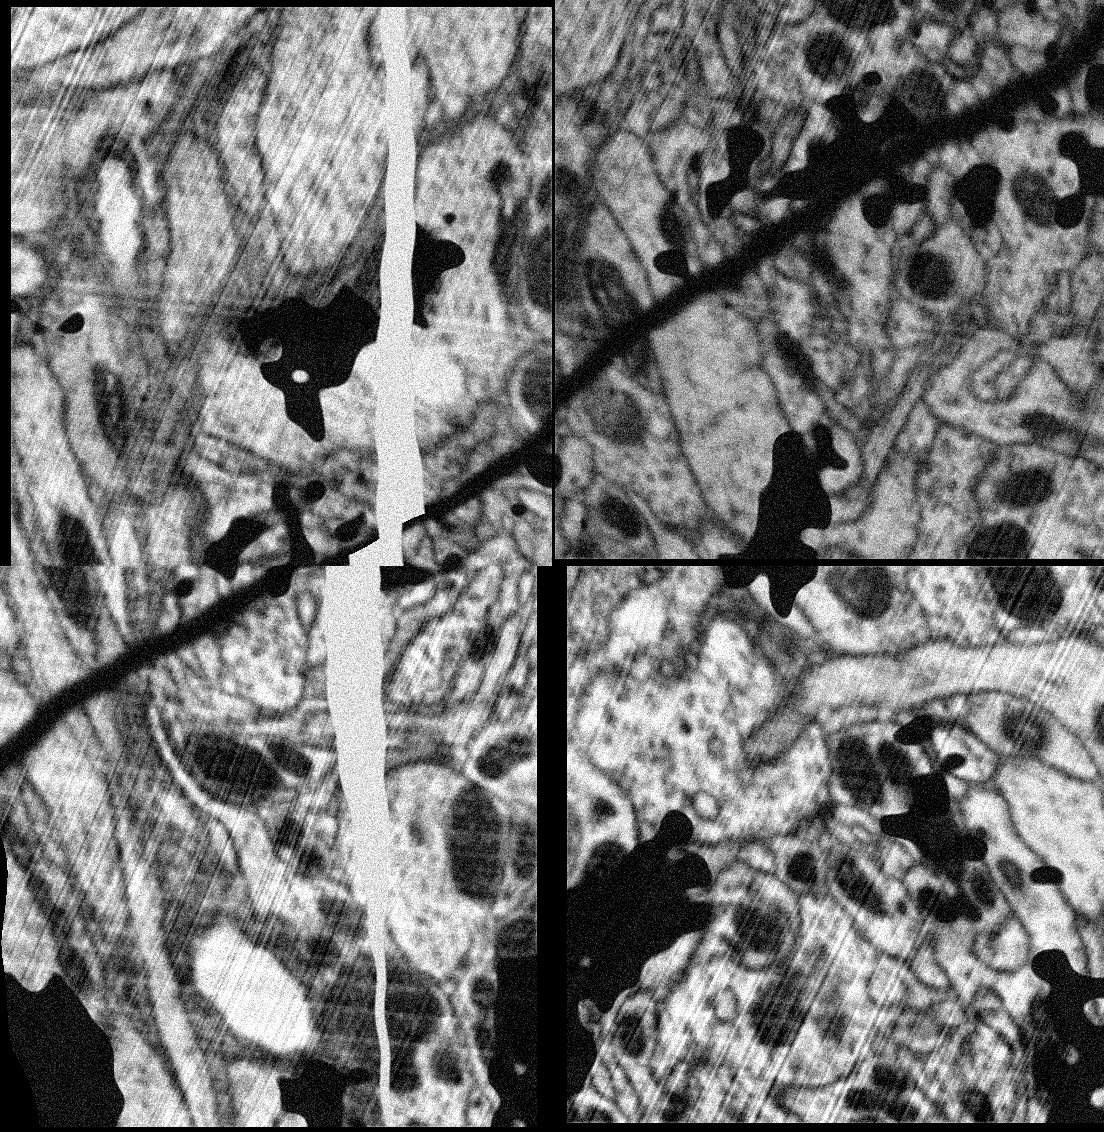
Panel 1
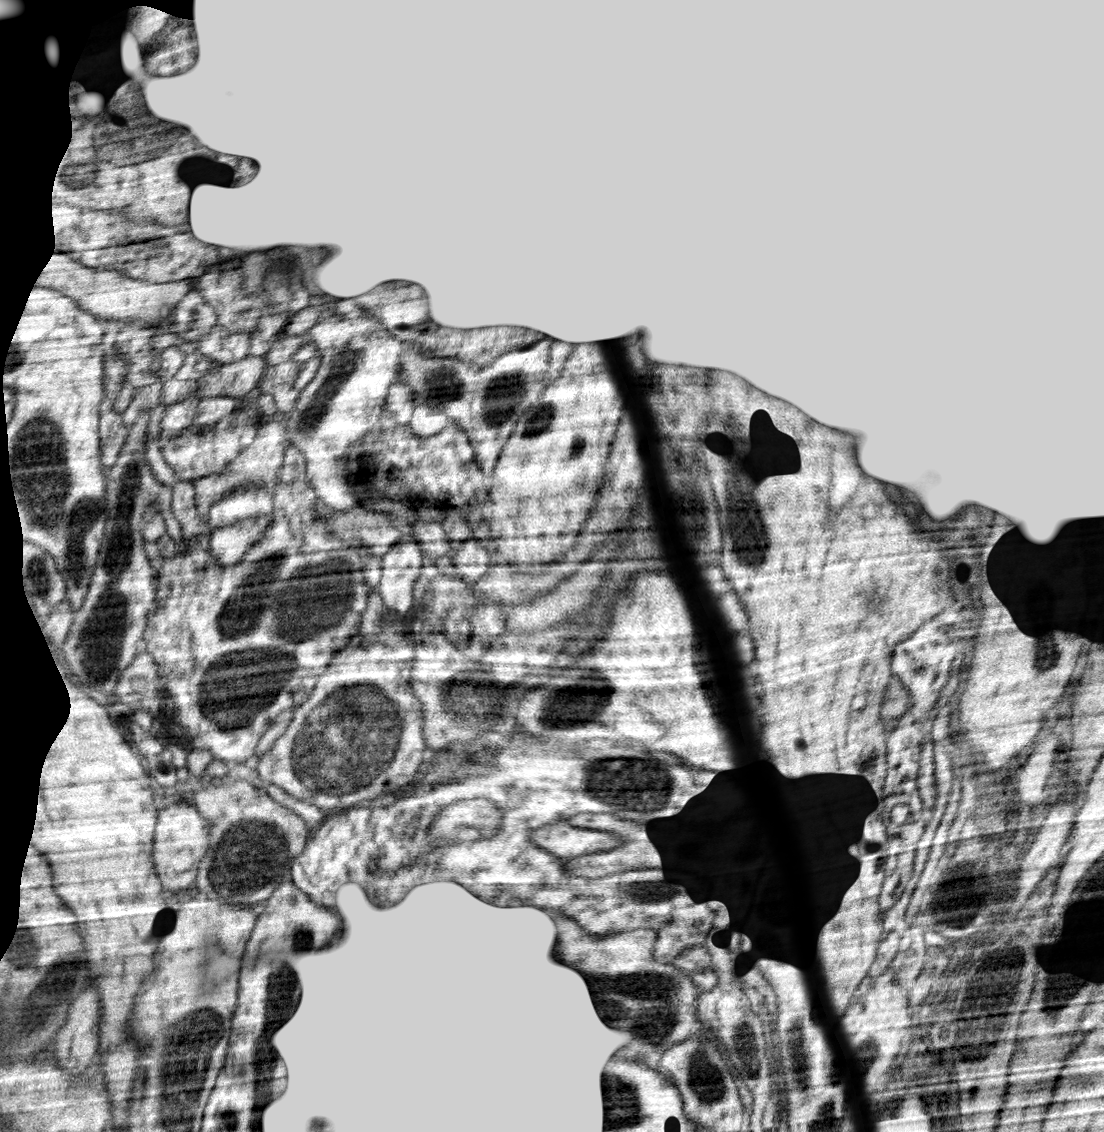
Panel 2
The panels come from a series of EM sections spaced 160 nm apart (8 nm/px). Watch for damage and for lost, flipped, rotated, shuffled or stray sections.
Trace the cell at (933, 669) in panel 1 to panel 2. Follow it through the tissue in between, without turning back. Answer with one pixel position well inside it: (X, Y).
(182, 835)

